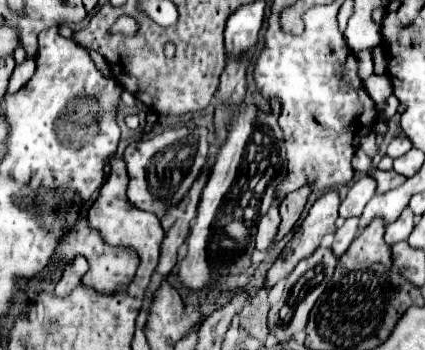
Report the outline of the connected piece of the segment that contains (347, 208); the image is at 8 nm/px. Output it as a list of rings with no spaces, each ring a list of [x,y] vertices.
[[[367,173],[359,175],[355,179],[355,183],[349,187],[349,193],[347,197],[343,199],[341,207],[339,207],[339,215],[343,219],[349,219],[349,217],[359,217],[365,209],[365,205],[369,203],[369,199],[375,195],[375,179]]]

